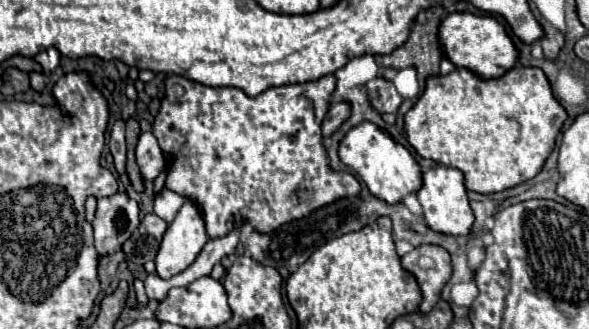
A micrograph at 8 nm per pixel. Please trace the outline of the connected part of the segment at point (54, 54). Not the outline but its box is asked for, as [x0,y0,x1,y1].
[37,48,61,74]

